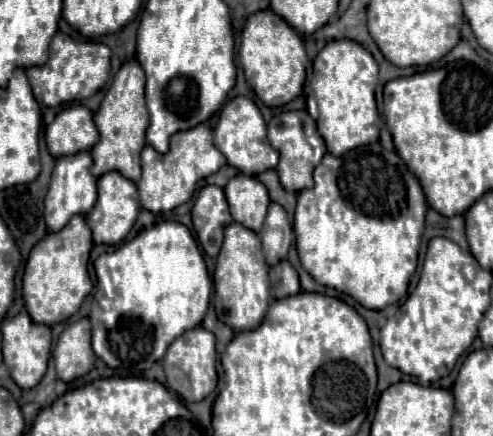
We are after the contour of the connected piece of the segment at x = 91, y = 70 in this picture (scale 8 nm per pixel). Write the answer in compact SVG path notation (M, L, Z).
M57 32L51 38L47 64L27 68L27 78L39 104L59 106L73 100L85 100L95 92L99 92L107 84L109 70L111 70L111 50L105 44L75 42L71 36Z

